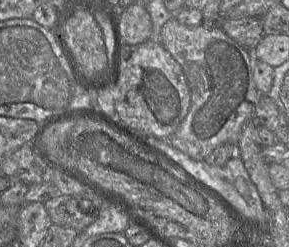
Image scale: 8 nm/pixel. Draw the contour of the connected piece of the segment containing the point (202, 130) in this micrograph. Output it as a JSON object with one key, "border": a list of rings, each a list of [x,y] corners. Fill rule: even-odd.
{"border":[[[173,16],[163,25],[162,30],[161,30],[161,43],[164,46],[164,48],[172,55],[172,57],[182,67],[183,73],[186,77],[188,86],[190,88],[190,97],[191,97],[190,108],[186,117],[181,122],[177,130],[169,138],[171,145],[177,148],[178,150],[182,151],[183,153],[185,153],[186,155],[188,155],[190,158],[194,160],[204,160],[208,155],[212,153],[214,149],[216,149],[218,146],[222,144],[225,144],[225,143],[237,144],[244,126],[251,120],[255,119],[256,104],[261,96],[254,82],[252,54],[251,54],[251,52],[253,51],[249,51],[243,48],[242,46],[240,46],[233,39],[231,39],[223,31],[221,27],[207,27],[203,24],[197,27],[187,27],[185,25],[180,24],[175,16]]]}

